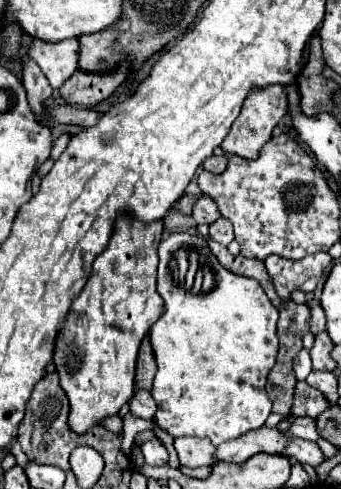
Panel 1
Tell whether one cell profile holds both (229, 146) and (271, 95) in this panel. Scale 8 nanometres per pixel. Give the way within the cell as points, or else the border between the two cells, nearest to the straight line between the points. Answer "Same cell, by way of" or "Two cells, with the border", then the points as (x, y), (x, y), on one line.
Same cell, by way of (231, 148), (267, 131), (264, 107)

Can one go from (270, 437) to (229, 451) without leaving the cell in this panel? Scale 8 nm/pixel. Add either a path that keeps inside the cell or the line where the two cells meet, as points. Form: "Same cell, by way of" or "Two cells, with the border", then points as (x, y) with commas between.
Same cell, by way of (249, 446)

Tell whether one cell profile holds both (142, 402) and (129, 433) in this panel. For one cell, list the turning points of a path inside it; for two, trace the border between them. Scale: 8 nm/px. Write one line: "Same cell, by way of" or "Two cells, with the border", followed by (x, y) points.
Two cells, with the border (131, 412), (132, 414), (134, 414), (134, 416), (137, 416), (138, 418), (143, 418), (144, 420), (156, 420)

